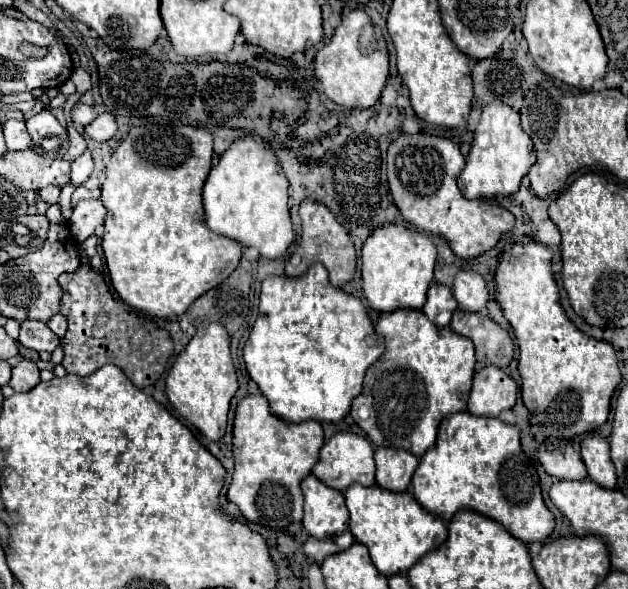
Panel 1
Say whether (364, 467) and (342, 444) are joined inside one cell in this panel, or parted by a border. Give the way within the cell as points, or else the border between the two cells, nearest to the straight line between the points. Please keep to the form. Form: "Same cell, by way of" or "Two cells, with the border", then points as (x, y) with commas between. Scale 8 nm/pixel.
Same cell, by way of (361, 467)

